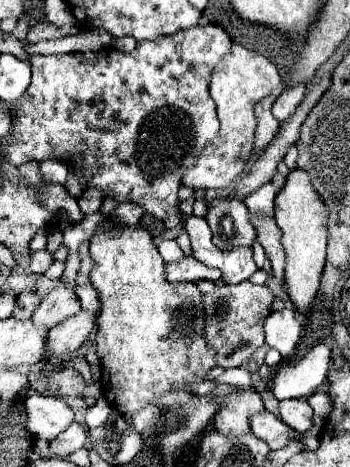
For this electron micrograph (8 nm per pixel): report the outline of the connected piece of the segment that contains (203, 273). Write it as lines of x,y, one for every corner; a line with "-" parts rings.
186,256
178,264
166,264
164,274
170,282
198,282
198,280
218,282
220,280
220,270
204,266
194,256

